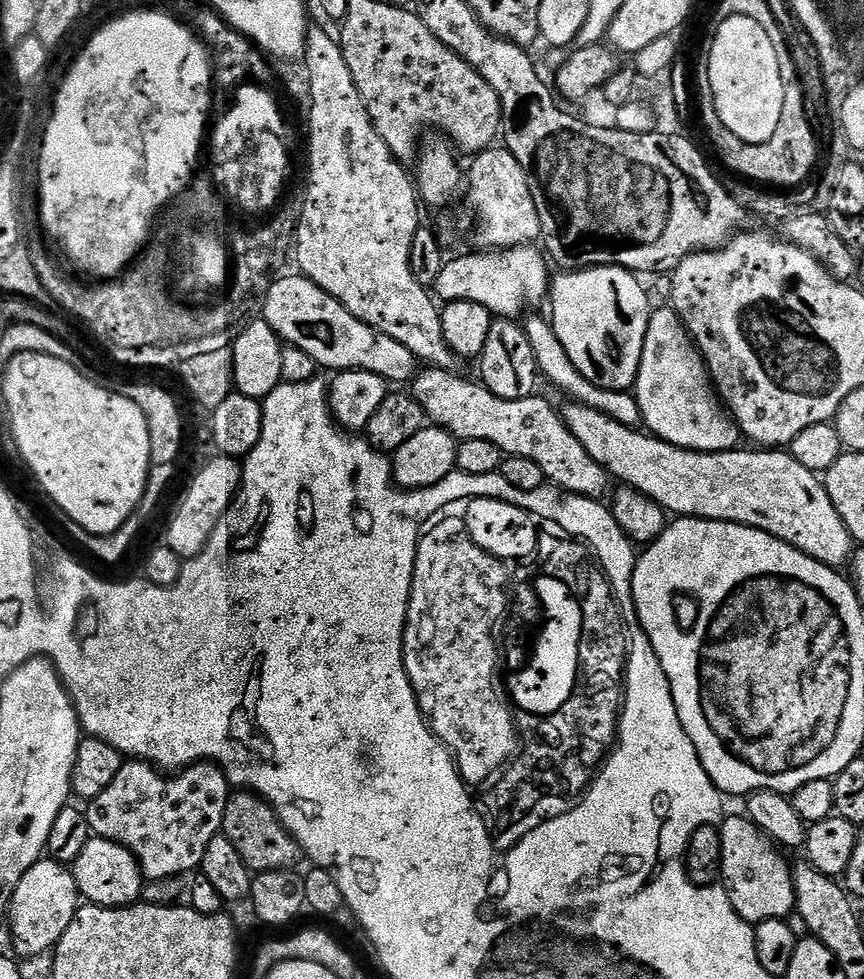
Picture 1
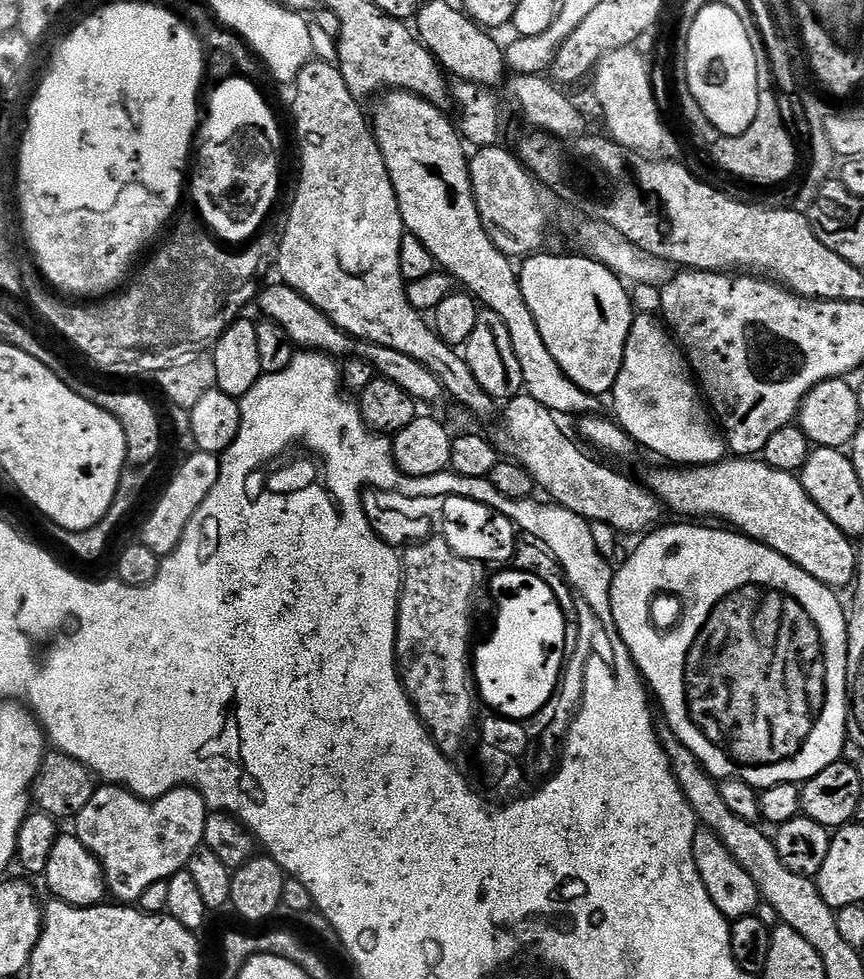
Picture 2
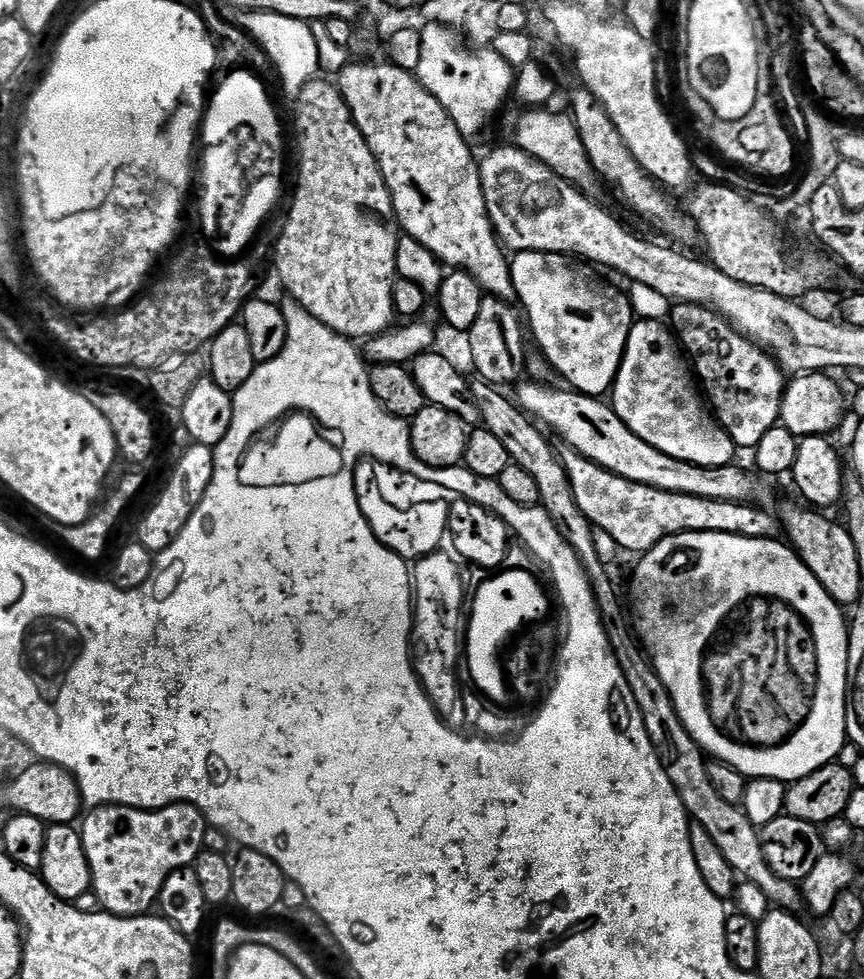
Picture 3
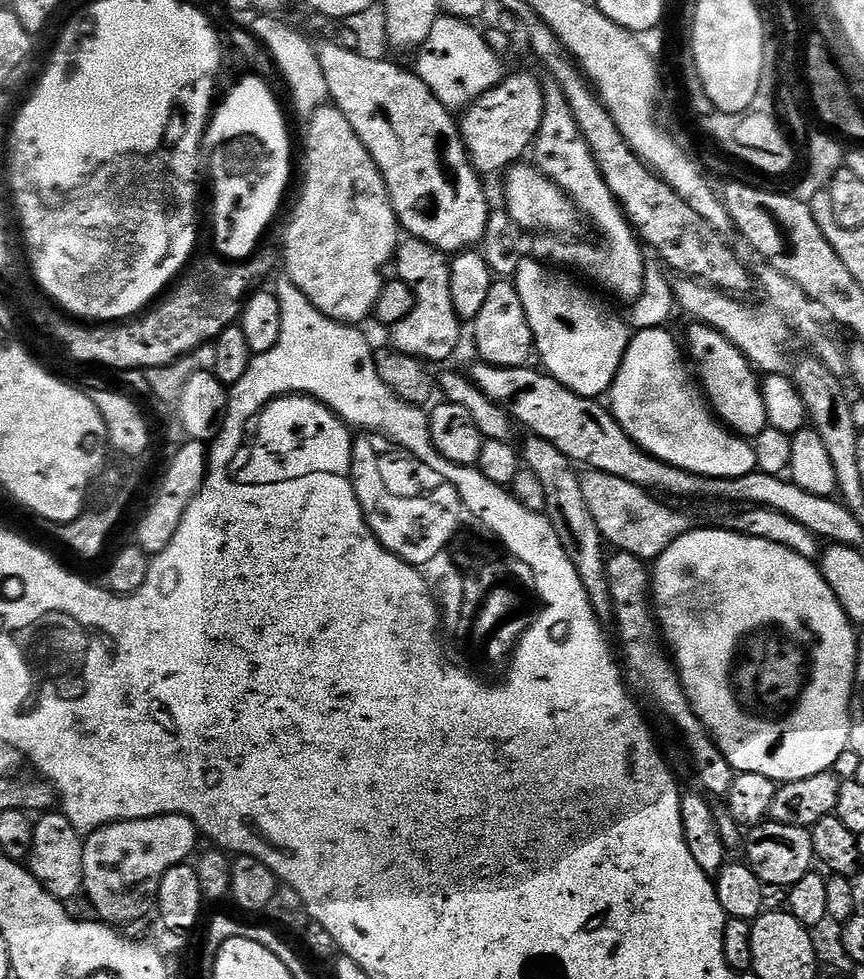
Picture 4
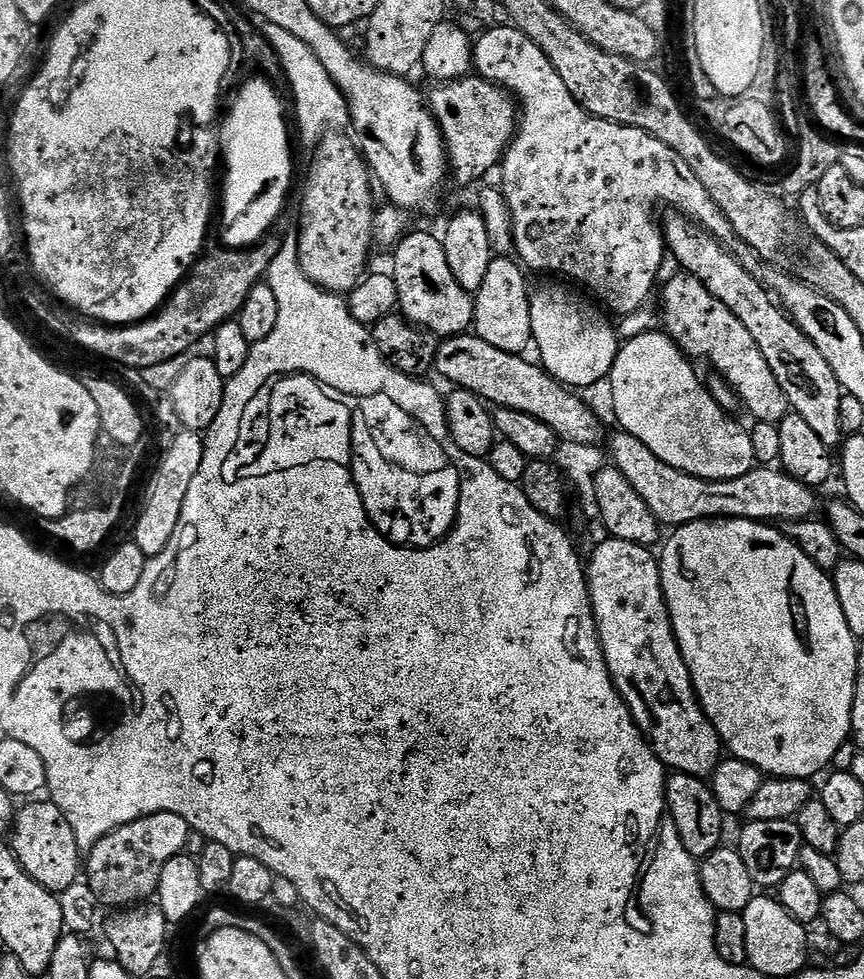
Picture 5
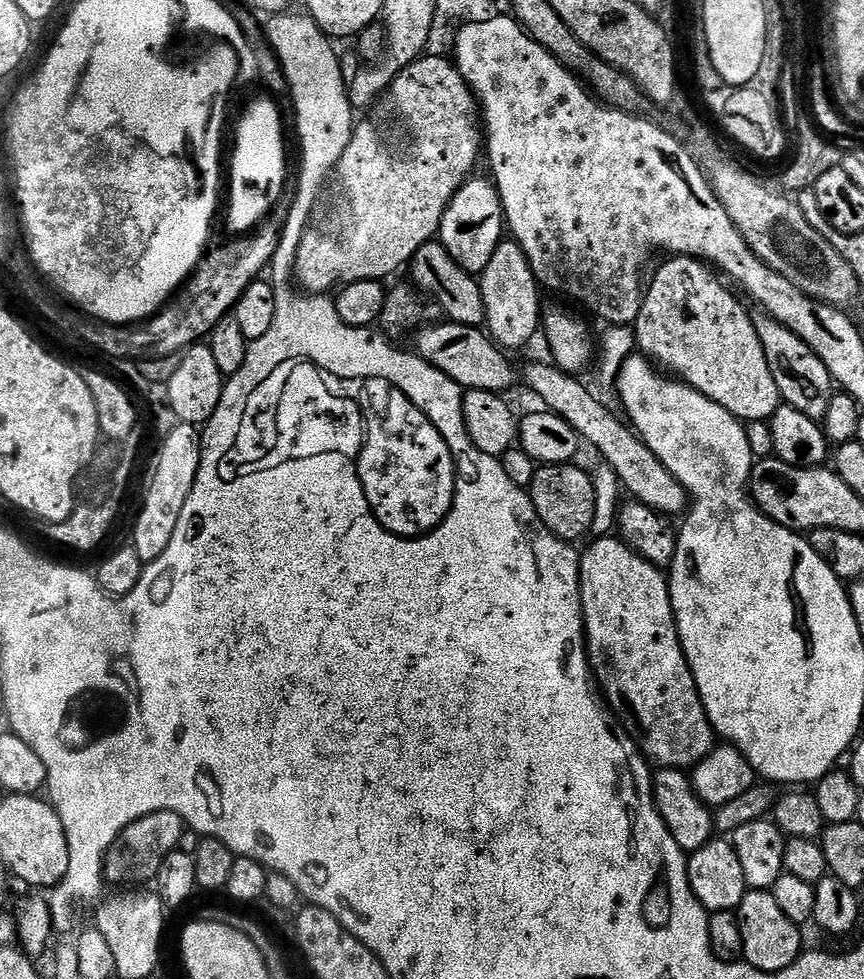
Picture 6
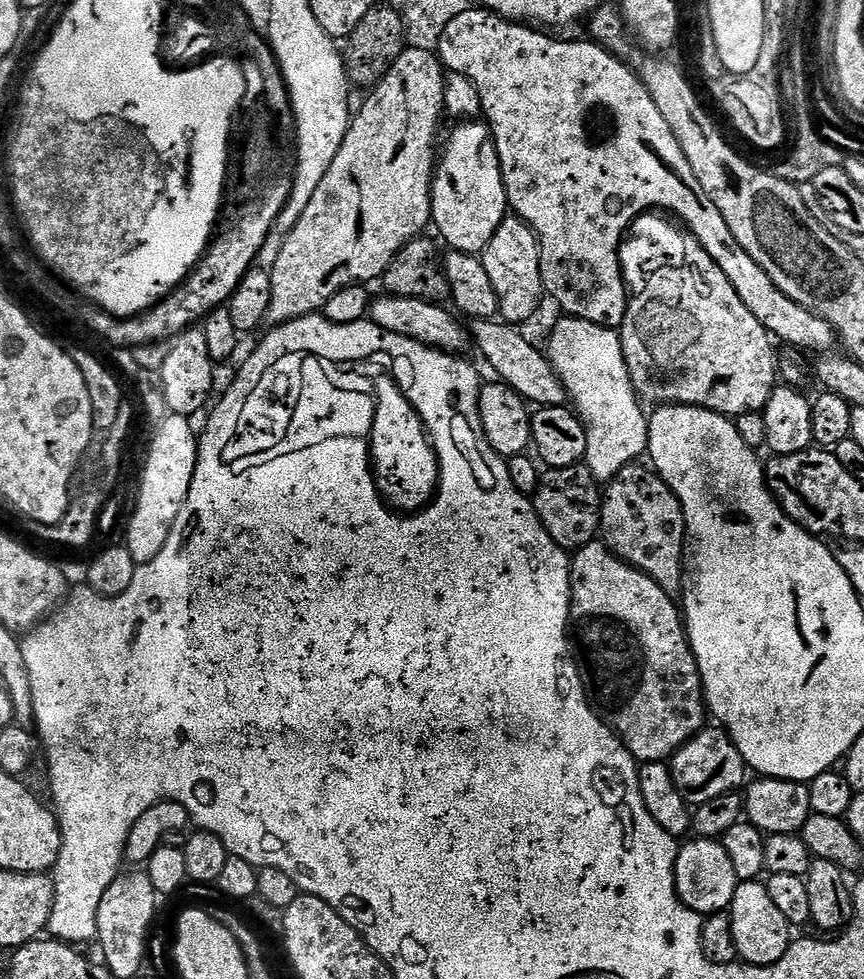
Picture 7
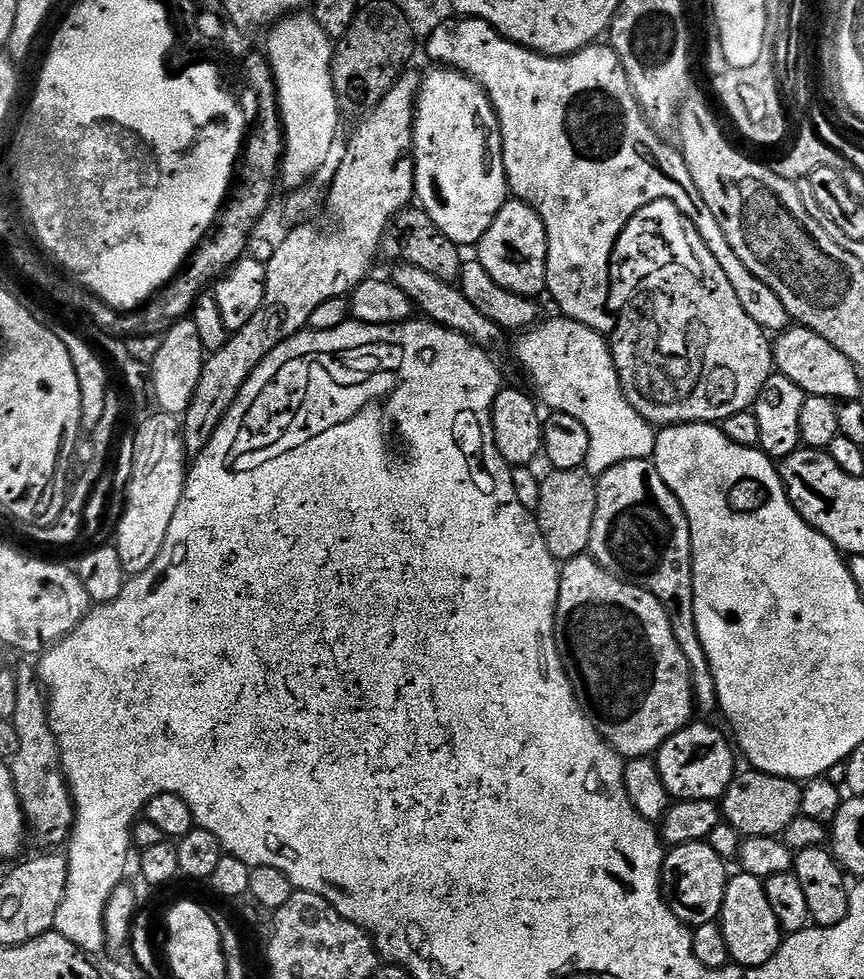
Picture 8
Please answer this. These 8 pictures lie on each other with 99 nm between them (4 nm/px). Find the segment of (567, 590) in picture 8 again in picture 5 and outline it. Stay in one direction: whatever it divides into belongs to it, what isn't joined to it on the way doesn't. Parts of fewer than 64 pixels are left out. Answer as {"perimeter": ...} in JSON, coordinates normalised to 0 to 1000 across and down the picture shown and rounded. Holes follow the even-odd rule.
{"perimeter":[[[707,550],[684,561],[685,573],[679,573],[678,591],[681,593],[681,608],[685,610],[685,629],[690,633],[690,649],[694,652],[694,663],[699,665],[699,675],[704,681],[704,687],[708,691],[708,697],[712,699],[714,707],[725,717],[725,721],[731,730],[731,736],[740,742],[741,749],[750,755],[757,770],[769,779],[770,785],[778,789],[799,791],[800,793],[819,795],[829,788],[834,778],[836,769],[833,769],[833,764],[836,768],[836,757],[831,746],[821,737],[819,732],[815,730],[815,724],[810,722],[810,715],[806,711],[806,703],[801,699],[801,689],[794,680],[791,668],[787,667],[787,657],[782,655],[782,646],[778,642],[778,629],[773,626],[773,616],[769,610],[769,600],[764,589],[764,574],[757,567],[757,564],[755,568],[755,563],[753,559],[744,556],[725,554],[723,552],[709,552]]]}

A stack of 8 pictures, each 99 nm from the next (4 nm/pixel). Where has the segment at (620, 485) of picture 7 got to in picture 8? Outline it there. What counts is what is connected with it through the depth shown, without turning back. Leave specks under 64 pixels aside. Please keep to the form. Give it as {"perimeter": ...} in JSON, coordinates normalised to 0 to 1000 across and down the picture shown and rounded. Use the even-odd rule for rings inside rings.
{"perimeter":[[[730,470],[701,480],[692,487],[690,499],[692,521],[688,521],[688,541],[683,541],[685,571],[692,573],[706,586],[736,597],[743,603],[757,607],[762,615],[766,615],[766,623],[771,623],[771,631],[775,631],[775,644],[780,644],[780,652],[785,652],[785,660],[789,660],[789,668],[794,668],[794,676],[799,676],[801,708],[806,710],[806,723],[809,726],[828,728],[831,720],[826,688],[819,679],[813,652],[808,652],[808,635],[803,635],[803,586],[801,585],[799,533],[794,529],[794,521],[789,521],[789,513],[785,513],[775,496],[766,492],[766,484],[762,484],[755,470]]]}

